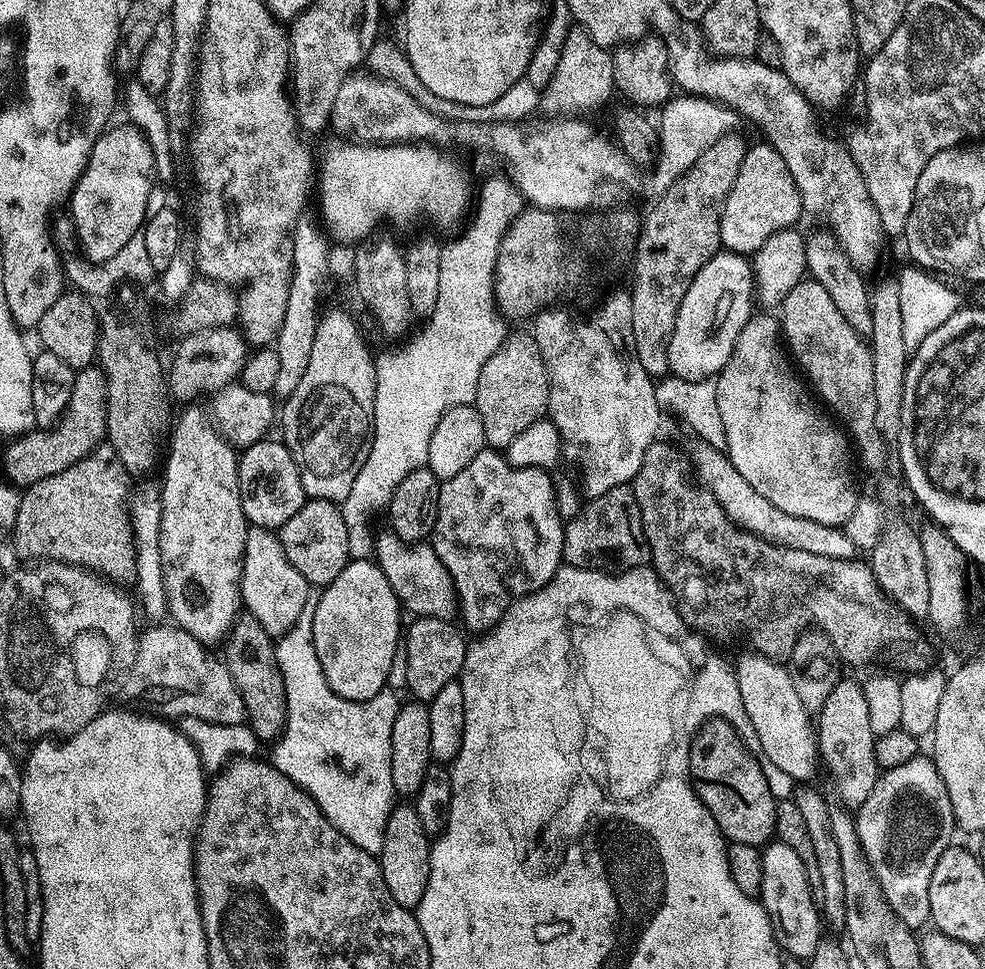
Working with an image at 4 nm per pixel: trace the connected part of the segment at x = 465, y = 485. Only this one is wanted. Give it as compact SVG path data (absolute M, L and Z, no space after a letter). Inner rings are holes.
M496 450L480 452L474 458L474 462L470 462L470 466L466 466L466 470L454 474L454 478L443 481L440 485L440 493L438 494L438 510L436 511L436 521L432 527L430 543L434 554L438 554L442 566L446 566L446 570L452 579L452 586L456 591L456 599L458 601L458 620L469 633L471 633L470 631L478 632L477 634L487 634L491 632L499 620L502 619L504 613L507 612L517 600L520 600L524 596L529 596L531 592L542 590L555 579L556 572L564 564L565 521L562 519L558 507L557 485L552 485L552 480L544 473L547 471L545 471L543 467L531 466L532 468L515 468L504 456L507 455L501 454Z

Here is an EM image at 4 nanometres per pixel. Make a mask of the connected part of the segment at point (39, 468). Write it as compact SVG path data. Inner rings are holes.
M98 366L79 369L76 373L74 389L70 402L51 429L36 428L9 441L2 456L2 466L11 485L25 488L43 478L53 477L68 469L74 462L93 452L105 441L107 428L106 415L106 377Z

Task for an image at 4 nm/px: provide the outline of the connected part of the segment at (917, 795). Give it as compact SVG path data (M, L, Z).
M917 756L911 759L910 762L903 763L900 767L892 767L883 771L879 779L876 780L874 790L870 792L866 802L856 810L856 829L858 830L859 840L862 842L863 849L866 850L867 860L871 862L873 870L875 870L876 877L879 884L882 886L883 893L887 896L887 901L890 902L891 908L900 918L902 922L907 924L908 928L913 930L921 929L920 926L928 924L931 919L930 916L930 879L934 874L935 863L941 858L941 855L951 847L951 838L956 831L955 816L953 814L953 804L950 802L949 791L946 790L945 783L942 782L941 776L937 772L936 765L932 763L929 757Z

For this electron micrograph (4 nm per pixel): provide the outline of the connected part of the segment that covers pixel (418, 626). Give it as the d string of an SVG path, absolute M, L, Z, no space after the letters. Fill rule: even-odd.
M418 616L411 622L413 624L409 628L407 625L402 636L404 680L412 691L413 701L427 702L438 694L438 690L442 690L442 686L446 686L446 682L457 679L465 671L464 655L467 652L469 655L470 648L464 645L465 633L452 620Z

